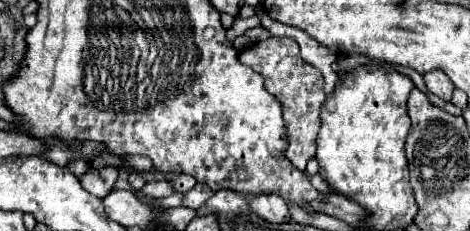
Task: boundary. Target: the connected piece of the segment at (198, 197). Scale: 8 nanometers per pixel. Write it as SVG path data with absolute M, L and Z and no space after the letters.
M196 185L196 187L192 187L192 189L186 193L182 205L198 209L198 207L202 207L212 195L214 195L214 189L210 189L208 185Z

